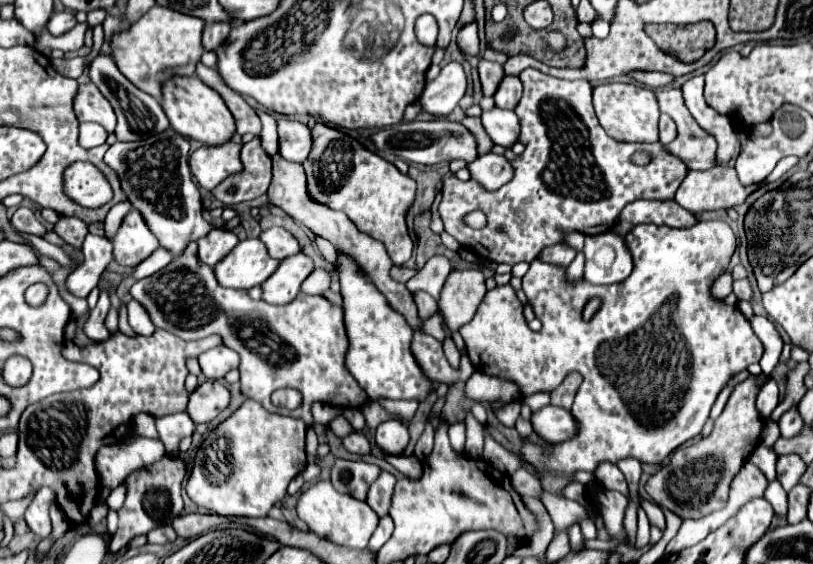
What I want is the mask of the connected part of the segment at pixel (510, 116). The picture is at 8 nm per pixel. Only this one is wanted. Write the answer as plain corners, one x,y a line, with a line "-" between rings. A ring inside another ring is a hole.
496,107
492,111
484,111
482,113
482,125
496,145
512,147
518,141
520,121
518,121
514,111
496,109

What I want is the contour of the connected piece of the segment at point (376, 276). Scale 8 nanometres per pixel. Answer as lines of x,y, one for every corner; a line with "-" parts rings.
280,153
272,155
272,183
270,183
270,189
268,189
268,199
270,199
274,205
282,207
292,219
304,223
312,233
316,233
316,235
328,239
336,249
340,249
340,251
344,251
344,253
350,253
350,255
356,259
356,263
364,269
364,273
370,277
370,281
388,297
390,305
396,307
396,309
406,317
406,321
412,325
412,329
418,327
420,331
424,331
424,333
436,337
438,341
444,341
446,335
444,335
444,331
442,331
442,321
440,321
440,317
438,317
438,315
432,315
432,317
428,317
428,319
422,321
420,315
418,315
418,307
416,307
416,303
414,303
412,293
406,289
406,285
402,285
402,283
398,283
398,281
394,281
394,279
390,277
390,269
392,269
394,263
390,261
390,257
388,257
384,245
382,245
380,241
368,237
366,233
360,233
360,231
356,229
356,225
354,225
344,213
334,211
334,209
330,209
328,205
320,205
318,201
314,201
314,199
310,197
306,185
308,185
308,183
306,183
306,173
304,173
304,167
302,167
300,163
288,161
288,159
284,159

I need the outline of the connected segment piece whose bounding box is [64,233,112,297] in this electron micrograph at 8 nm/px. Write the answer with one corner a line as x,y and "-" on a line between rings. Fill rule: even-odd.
86,235
82,243
83,263
66,277
66,289
76,297
88,297
88,293
97,287
100,273
112,259
112,243
106,237

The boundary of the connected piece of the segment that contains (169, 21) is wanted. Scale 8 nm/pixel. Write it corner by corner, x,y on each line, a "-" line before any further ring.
154,5
148,13
144,13
144,17
140,17
140,21
136,21
136,25
112,37
114,61
120,73
130,79
138,89
152,95
154,99
162,99
162,85
166,81
174,77
196,75
196,63
204,53
204,25
206,23
200,17
184,15
168,7

